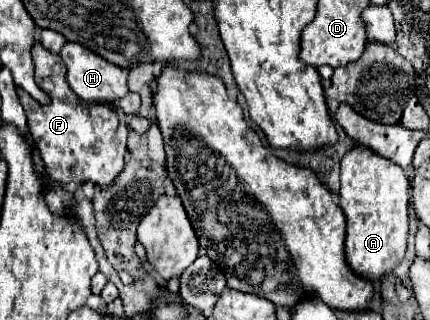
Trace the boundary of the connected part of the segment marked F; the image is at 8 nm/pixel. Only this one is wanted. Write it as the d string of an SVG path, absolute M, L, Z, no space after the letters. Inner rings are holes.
M35 42L33 46L33 64L35 82L39 88L43 88L51 102L41 106L21 88L17 88L17 94L27 114L31 140L45 162L45 174L59 184L111 184L111 180L115 180L123 170L123 160L127 154L125 112L109 104L83 104L69 88L65 74L59 72L59 56L43 48L41 42Z

